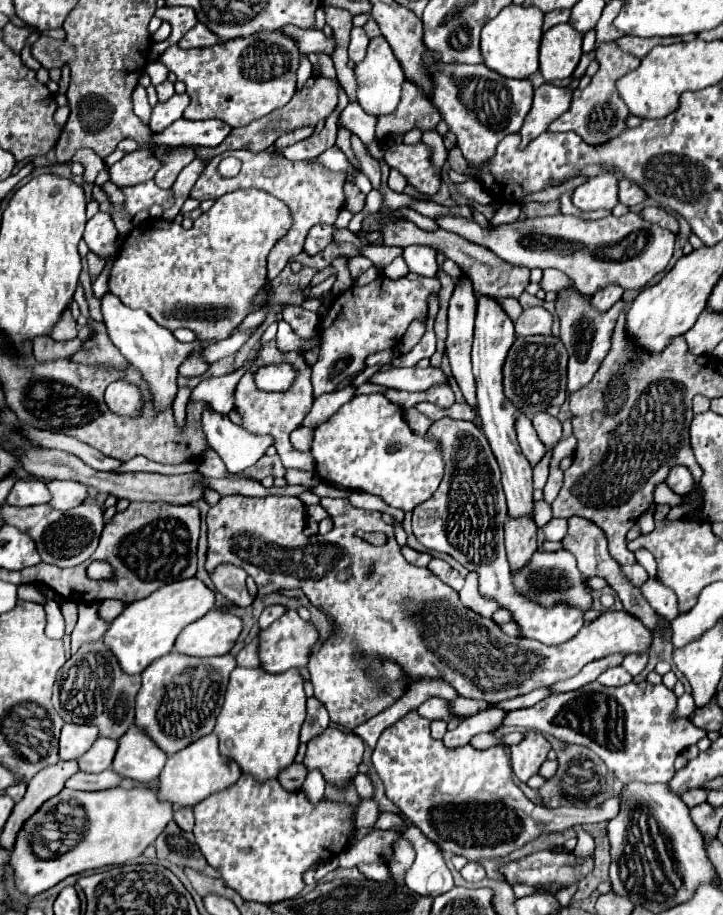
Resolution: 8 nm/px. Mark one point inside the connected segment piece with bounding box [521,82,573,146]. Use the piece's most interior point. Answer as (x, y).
(550, 101)

